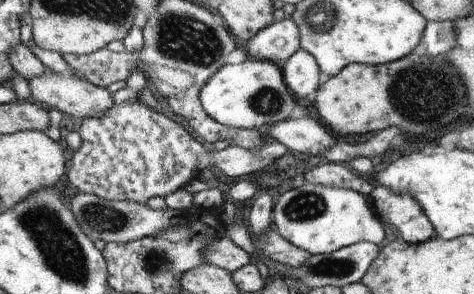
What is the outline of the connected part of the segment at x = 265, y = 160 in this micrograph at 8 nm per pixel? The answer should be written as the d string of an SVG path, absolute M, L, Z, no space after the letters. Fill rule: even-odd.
M116 102L102 116L80 119L72 125L82 137L82 146L72 158L69 187L106 201L148 204L150 198L163 198L183 189L198 178L198 170L208 166L237 179L273 167L275 160L290 152L280 142L269 141L256 150L221 145L220 150L209 154L178 122L142 102Z

